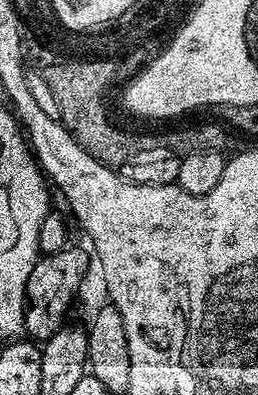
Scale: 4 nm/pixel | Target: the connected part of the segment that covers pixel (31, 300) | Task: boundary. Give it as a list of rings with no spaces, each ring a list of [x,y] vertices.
[[[71,244],[65,250],[55,254],[42,254],[38,263],[32,268],[32,276],[28,276],[25,333],[35,343],[47,342],[64,325],[65,318],[62,317],[65,316],[66,309],[73,304],[74,297],[77,296],[78,289],[81,288],[82,281],[85,280],[86,273],[90,270],[90,262],[92,266],[91,255],[77,250],[76,246]]]

